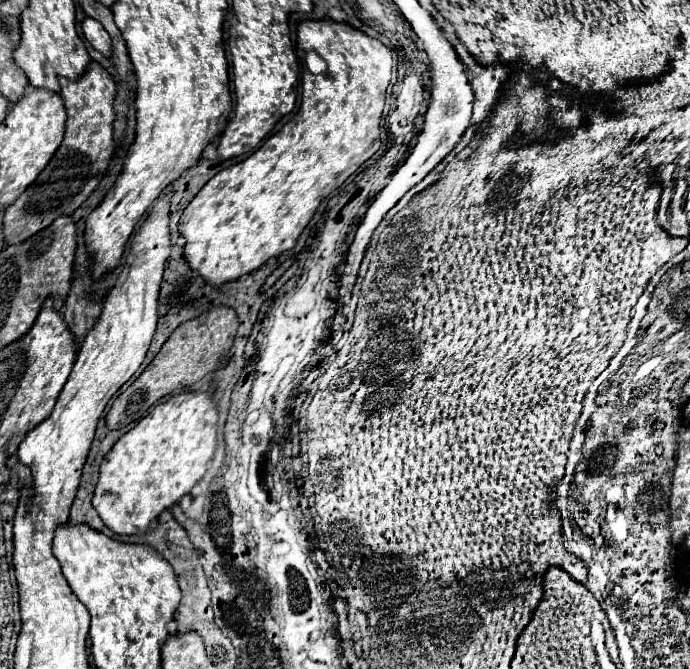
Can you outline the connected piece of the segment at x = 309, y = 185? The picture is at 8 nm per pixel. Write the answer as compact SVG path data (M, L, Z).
M303 21L297 29L297 51L315 51L327 63L327 71L313 75L301 73L303 97L299 113L283 125L283 129L271 135L251 157L219 171L185 207L179 231L185 237L185 261L197 271L209 285L221 287L229 281L249 275L259 269L271 257L293 249L303 229L317 213L323 197L339 189L349 175L353 175L379 147L381 113L385 105L385 93L391 81L391 51L377 39L355 31L347 23L335 21Z

